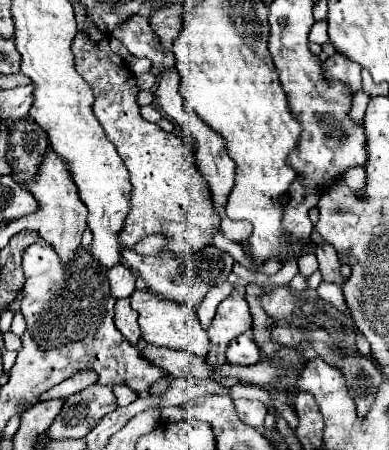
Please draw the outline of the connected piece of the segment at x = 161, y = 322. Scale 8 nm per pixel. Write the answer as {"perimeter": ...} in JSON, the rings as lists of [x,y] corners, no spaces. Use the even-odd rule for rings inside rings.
{"perimeter":[[[136,289],[134,295],[130,297],[130,301],[132,301],[132,307],[140,313],[138,321],[140,321],[140,327],[142,327],[142,337],[150,345],[182,349],[182,351],[194,353],[198,357],[206,357],[206,353],[210,351],[210,339],[208,339],[208,333],[200,327],[194,309],[180,305],[176,301],[160,299],[150,289]]]}

